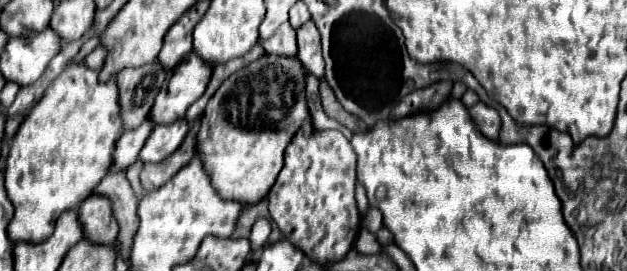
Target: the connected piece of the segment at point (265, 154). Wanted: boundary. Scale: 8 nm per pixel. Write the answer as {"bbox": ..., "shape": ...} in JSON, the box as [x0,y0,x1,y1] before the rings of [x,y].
{"bbox":[197,54,309,206],"shape":[[[267,54],[261,60],[255,60],[247,68],[231,74],[219,90],[211,96],[201,126],[197,130],[197,156],[203,162],[213,188],[217,188],[223,200],[241,202],[243,206],[255,204],[267,196],[267,190],[273,186],[281,166],[283,150],[293,138],[293,134],[307,122],[309,110],[305,100],[305,68],[299,60],[289,60],[283,56]]]}

